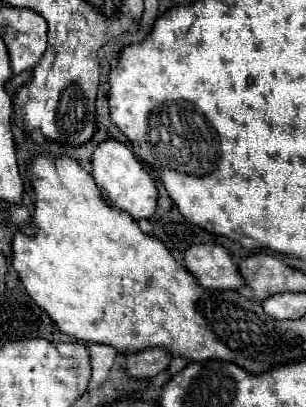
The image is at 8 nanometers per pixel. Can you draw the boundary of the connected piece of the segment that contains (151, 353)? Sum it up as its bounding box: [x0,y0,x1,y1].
[126,348,172,378]

